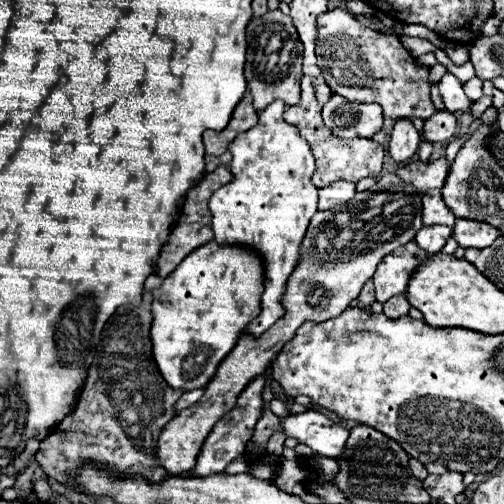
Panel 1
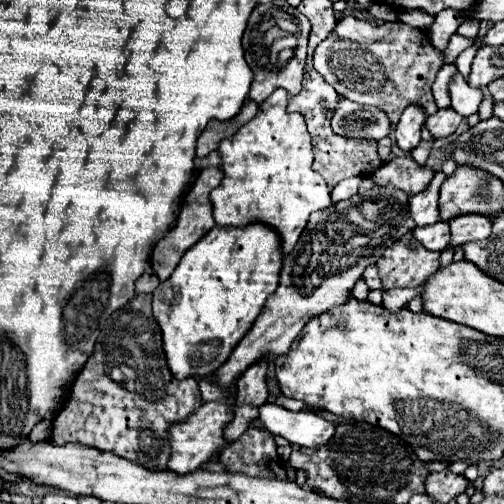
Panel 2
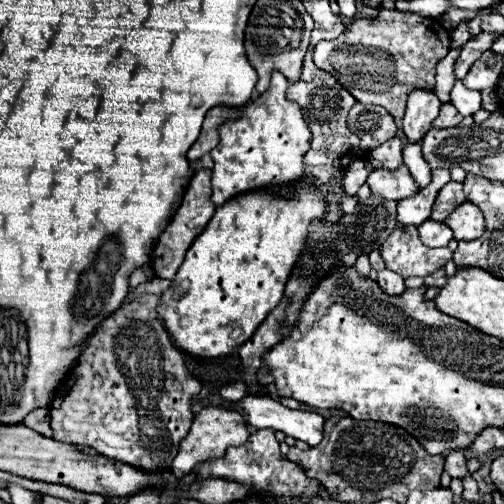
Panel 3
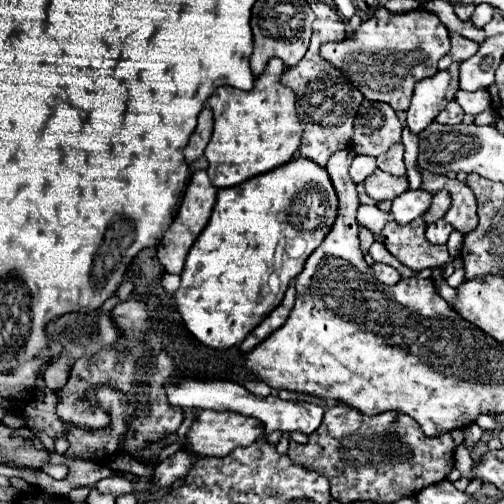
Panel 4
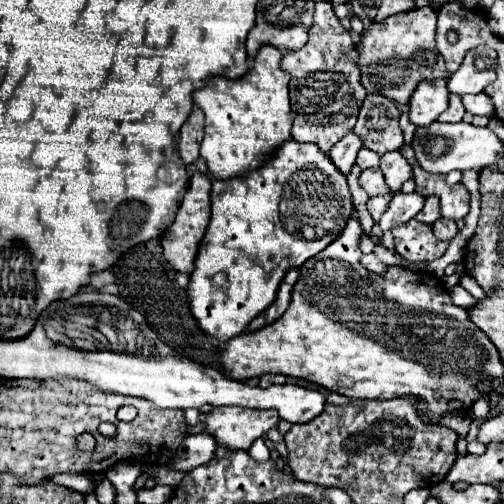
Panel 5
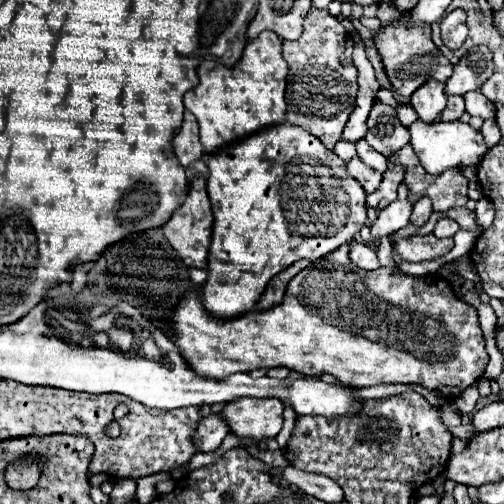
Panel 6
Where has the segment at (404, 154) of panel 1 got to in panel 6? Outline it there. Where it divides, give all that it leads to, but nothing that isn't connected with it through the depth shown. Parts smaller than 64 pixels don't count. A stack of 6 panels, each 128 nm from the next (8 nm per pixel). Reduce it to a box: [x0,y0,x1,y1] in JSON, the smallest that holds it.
[410,82,446,122]

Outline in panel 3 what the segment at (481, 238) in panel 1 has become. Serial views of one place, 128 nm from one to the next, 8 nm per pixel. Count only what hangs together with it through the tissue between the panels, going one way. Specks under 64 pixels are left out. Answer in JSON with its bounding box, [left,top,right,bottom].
[444,200,484,240]

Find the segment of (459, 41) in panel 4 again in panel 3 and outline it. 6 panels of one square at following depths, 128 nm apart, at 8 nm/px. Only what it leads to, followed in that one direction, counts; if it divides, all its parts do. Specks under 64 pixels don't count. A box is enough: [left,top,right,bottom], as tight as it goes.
[436,48,462,102]

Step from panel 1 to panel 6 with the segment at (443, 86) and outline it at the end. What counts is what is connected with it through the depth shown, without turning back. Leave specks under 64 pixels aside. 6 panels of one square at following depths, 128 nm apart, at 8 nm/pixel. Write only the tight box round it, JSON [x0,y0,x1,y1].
[464,90,494,120]

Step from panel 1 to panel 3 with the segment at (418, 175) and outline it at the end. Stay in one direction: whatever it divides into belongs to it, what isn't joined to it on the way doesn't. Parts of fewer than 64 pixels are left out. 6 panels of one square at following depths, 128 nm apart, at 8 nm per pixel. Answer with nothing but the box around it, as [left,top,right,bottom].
[368,164,418,200]

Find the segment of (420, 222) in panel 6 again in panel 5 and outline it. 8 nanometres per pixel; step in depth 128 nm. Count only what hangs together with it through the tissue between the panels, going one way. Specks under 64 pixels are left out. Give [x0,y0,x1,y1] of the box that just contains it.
[416,196,440,224]

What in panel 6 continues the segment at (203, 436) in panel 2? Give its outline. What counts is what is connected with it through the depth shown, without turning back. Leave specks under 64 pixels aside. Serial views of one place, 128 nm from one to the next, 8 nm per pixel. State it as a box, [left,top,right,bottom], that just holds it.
[222,398,284,438]

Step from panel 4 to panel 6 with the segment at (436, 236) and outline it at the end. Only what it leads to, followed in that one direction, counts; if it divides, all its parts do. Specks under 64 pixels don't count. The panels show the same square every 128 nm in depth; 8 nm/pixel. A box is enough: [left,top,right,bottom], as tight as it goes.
[434,216,460,238]

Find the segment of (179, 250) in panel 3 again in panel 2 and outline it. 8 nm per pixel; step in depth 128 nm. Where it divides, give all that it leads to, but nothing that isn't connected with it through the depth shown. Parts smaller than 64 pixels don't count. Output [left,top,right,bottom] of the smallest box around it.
[152,168,222,282]

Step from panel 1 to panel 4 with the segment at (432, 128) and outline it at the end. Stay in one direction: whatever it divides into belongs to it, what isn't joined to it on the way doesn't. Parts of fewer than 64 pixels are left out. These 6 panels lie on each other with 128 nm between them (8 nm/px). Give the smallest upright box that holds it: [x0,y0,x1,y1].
[436,100,464,124]

